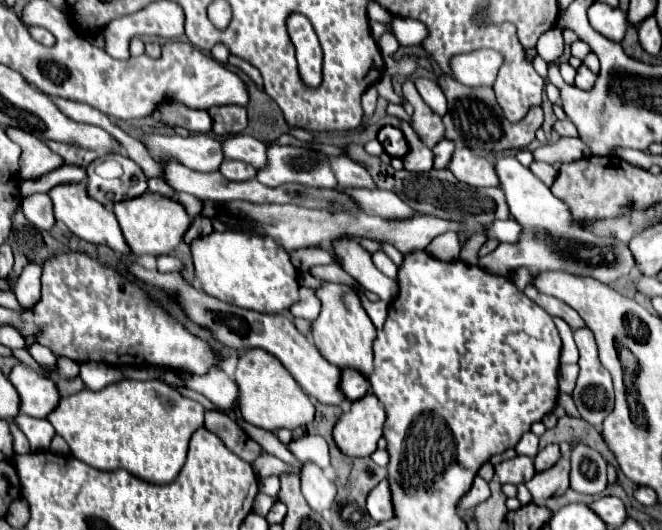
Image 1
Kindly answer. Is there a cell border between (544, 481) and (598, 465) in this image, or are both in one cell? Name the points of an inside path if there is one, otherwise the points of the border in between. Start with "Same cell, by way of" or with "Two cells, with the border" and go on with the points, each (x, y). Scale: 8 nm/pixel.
Two cells, with the border (569, 457), (571, 462), (571, 470), (569, 473), (570, 492)

